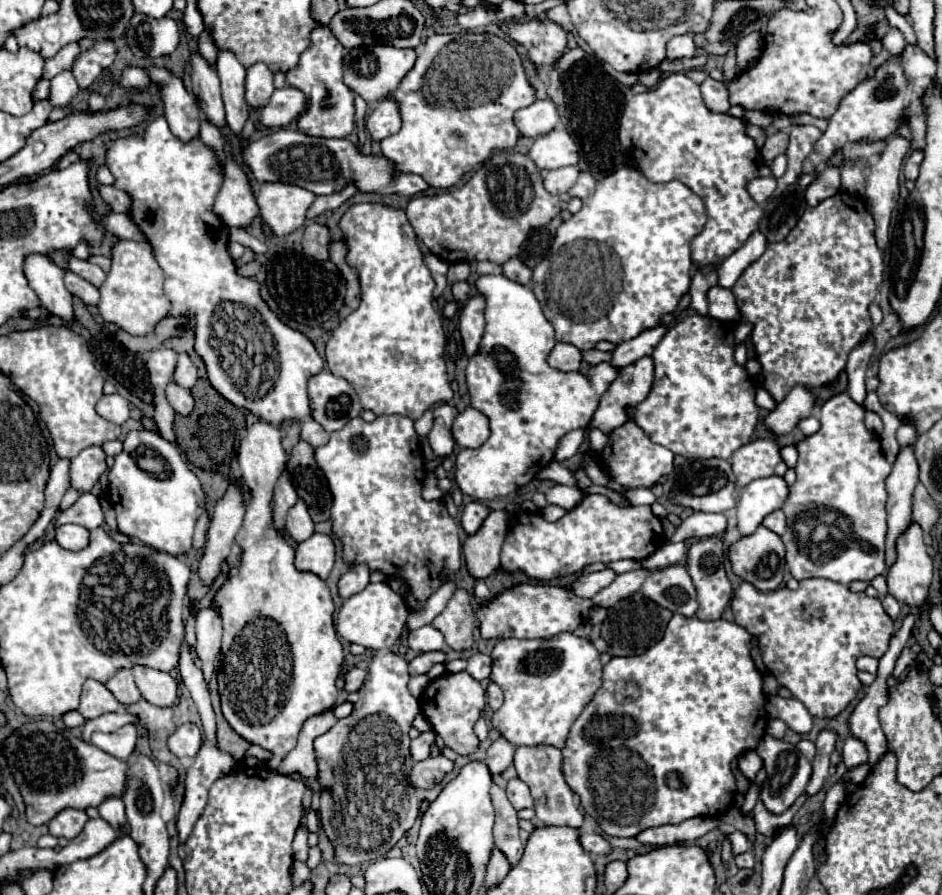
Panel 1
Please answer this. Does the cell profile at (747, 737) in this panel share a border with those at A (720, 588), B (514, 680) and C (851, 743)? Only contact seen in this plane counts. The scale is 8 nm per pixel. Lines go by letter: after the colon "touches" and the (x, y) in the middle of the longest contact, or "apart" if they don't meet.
A: touches (706, 620)
B: touches (584, 708)
C: apart

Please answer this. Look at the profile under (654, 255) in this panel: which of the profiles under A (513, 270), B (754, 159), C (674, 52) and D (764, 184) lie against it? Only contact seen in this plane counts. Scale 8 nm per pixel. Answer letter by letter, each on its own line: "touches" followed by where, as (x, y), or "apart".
A: touches (531, 277)
B: touches (692, 191)
C: apart
D: apart

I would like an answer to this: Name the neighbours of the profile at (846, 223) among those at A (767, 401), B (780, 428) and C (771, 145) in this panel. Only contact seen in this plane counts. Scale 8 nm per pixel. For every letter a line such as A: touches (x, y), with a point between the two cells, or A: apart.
A: touches (770, 394)
B: touches (793, 387)
C: apart

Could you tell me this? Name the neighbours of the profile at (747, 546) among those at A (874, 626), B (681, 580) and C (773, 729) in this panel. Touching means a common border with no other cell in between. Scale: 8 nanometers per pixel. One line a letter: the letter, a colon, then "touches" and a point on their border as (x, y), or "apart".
A: touches (759, 589)
B: apart
C: apart

